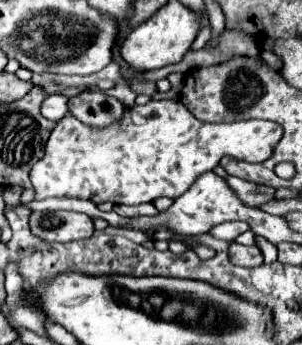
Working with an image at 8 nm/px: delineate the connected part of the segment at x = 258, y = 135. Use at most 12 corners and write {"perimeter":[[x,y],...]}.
{"perimeter":[[181,101],[95,131],[55,125],[35,199],[179,197],[223,155],[265,161],[273,121],[203,123]]}

